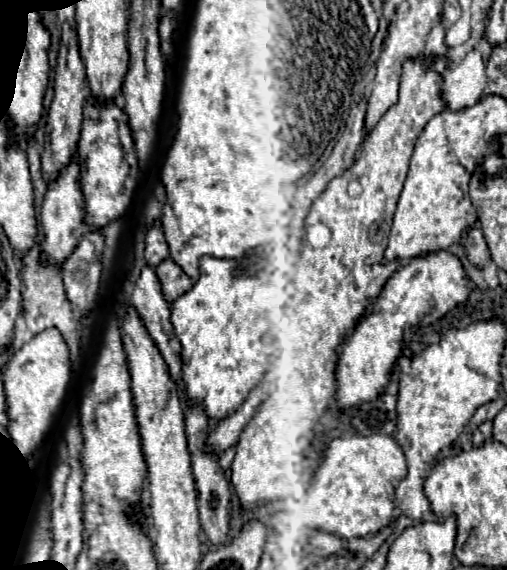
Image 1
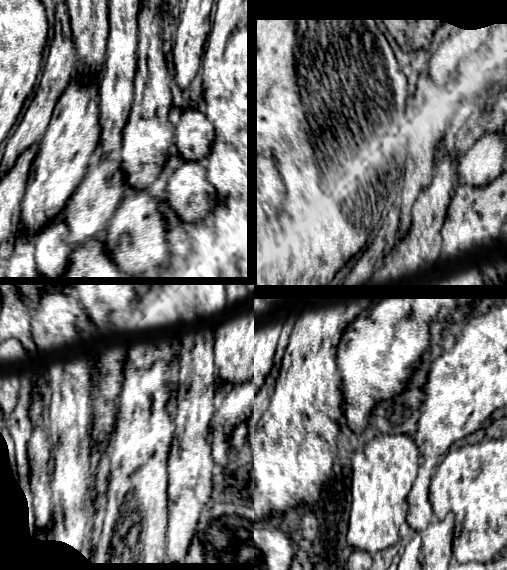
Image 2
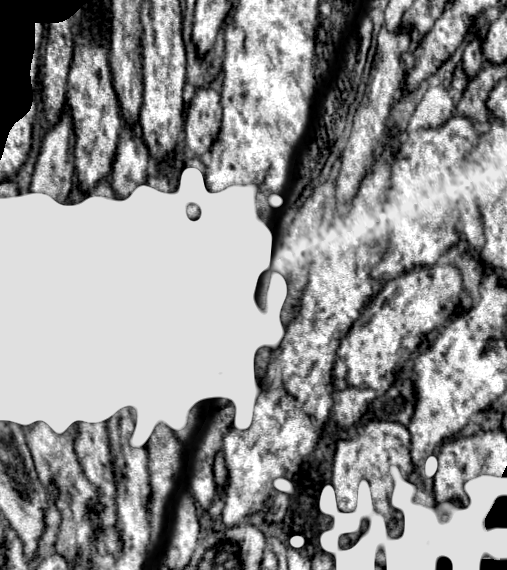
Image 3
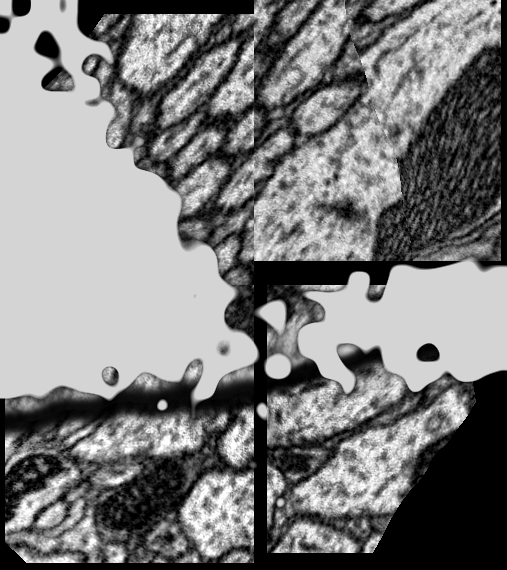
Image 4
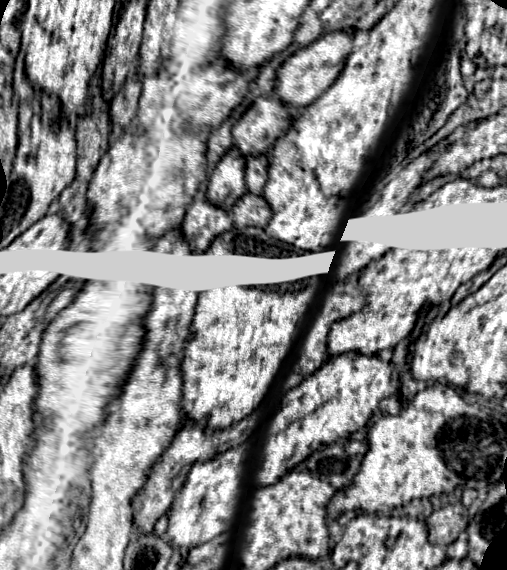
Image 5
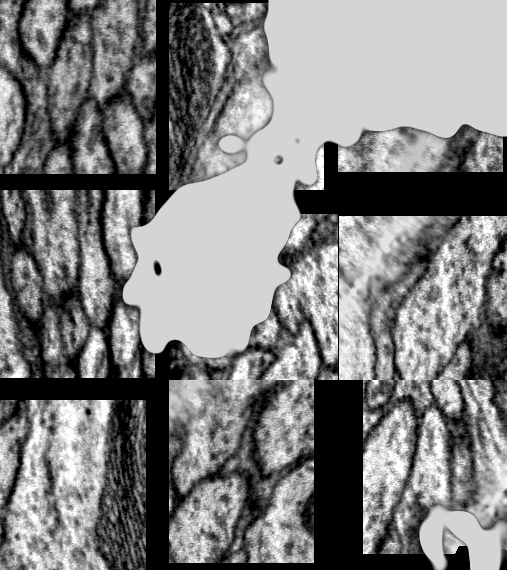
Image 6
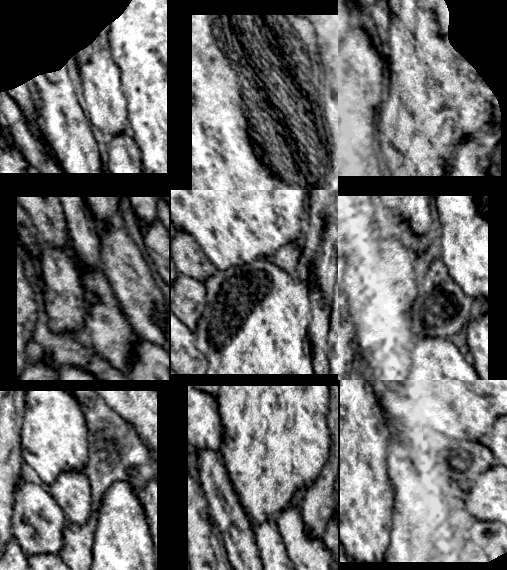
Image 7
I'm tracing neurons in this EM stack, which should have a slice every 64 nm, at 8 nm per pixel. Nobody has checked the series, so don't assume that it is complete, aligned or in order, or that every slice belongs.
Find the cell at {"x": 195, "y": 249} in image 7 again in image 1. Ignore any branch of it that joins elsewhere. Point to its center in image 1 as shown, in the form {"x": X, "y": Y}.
{"x": 174, "y": 281}

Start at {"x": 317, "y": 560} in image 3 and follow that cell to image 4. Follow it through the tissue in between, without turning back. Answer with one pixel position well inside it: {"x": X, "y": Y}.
{"x": 115, "y": 553}

